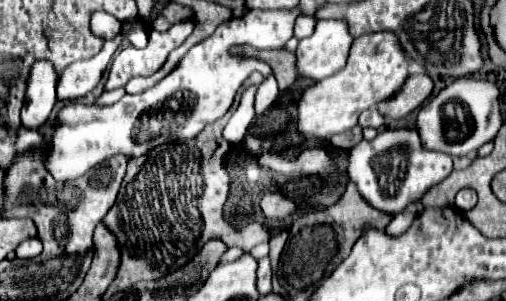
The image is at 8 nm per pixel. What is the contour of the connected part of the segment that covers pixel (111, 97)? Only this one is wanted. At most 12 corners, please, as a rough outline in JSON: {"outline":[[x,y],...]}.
{"outline":[[124,87],[104,92],[96,104],[111,105],[125,95]]}

